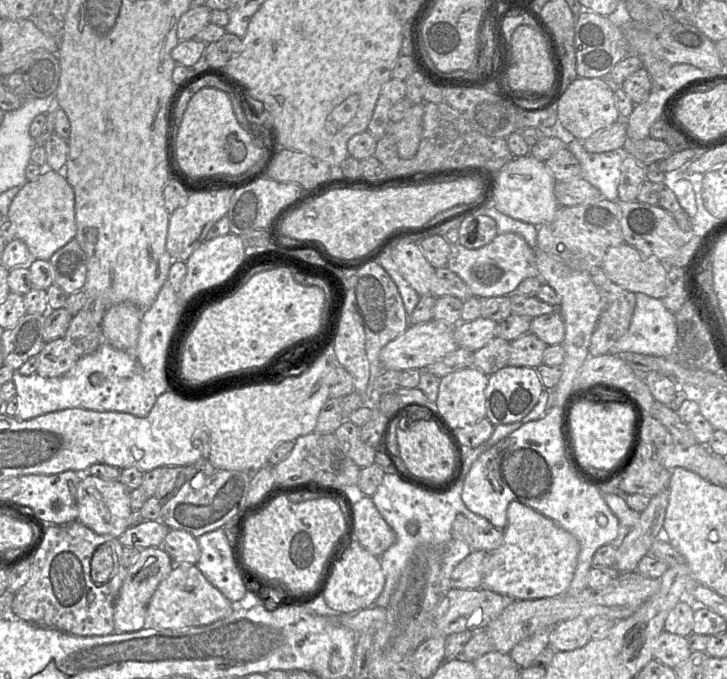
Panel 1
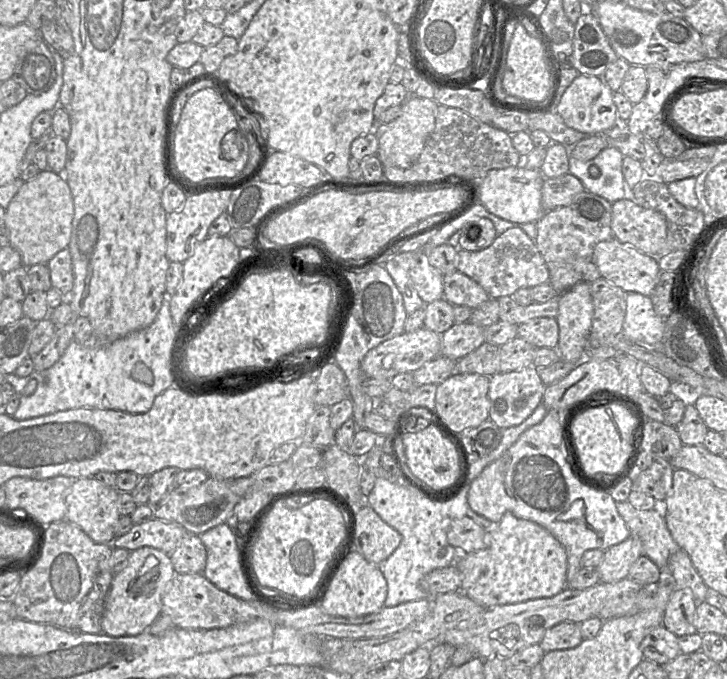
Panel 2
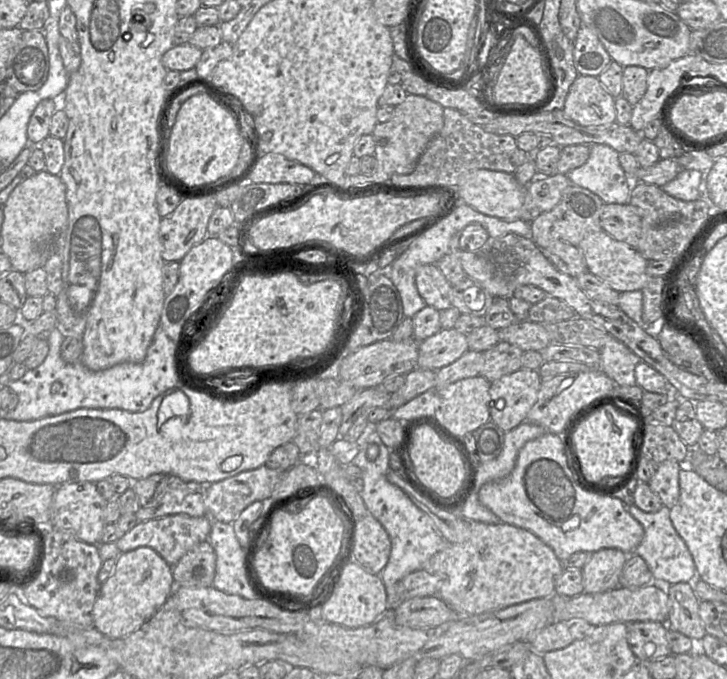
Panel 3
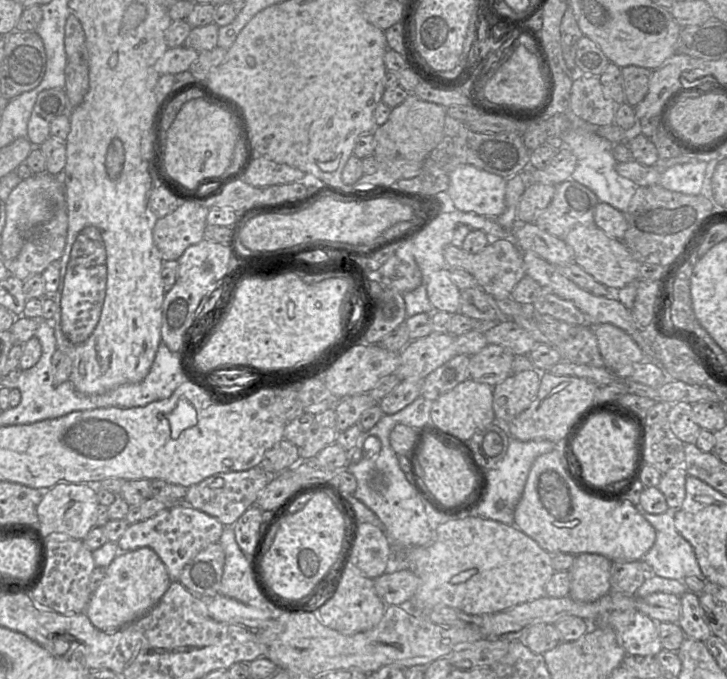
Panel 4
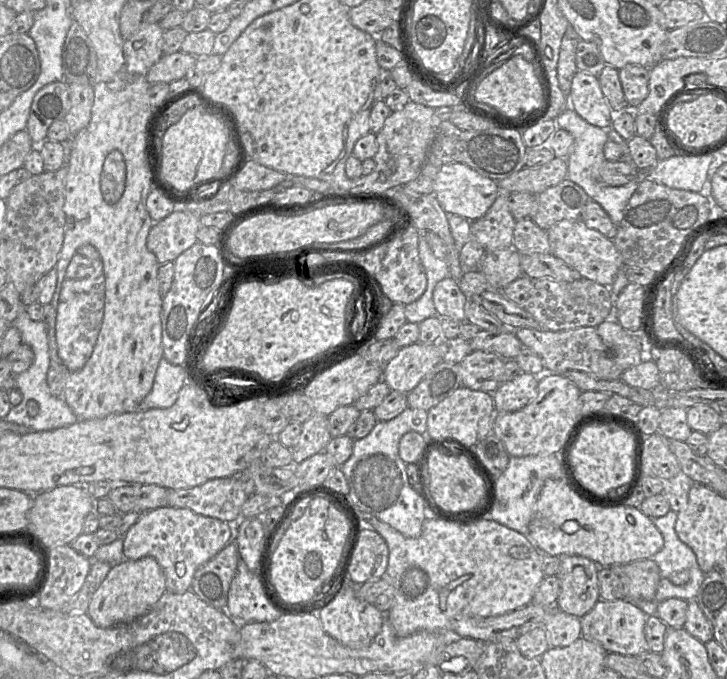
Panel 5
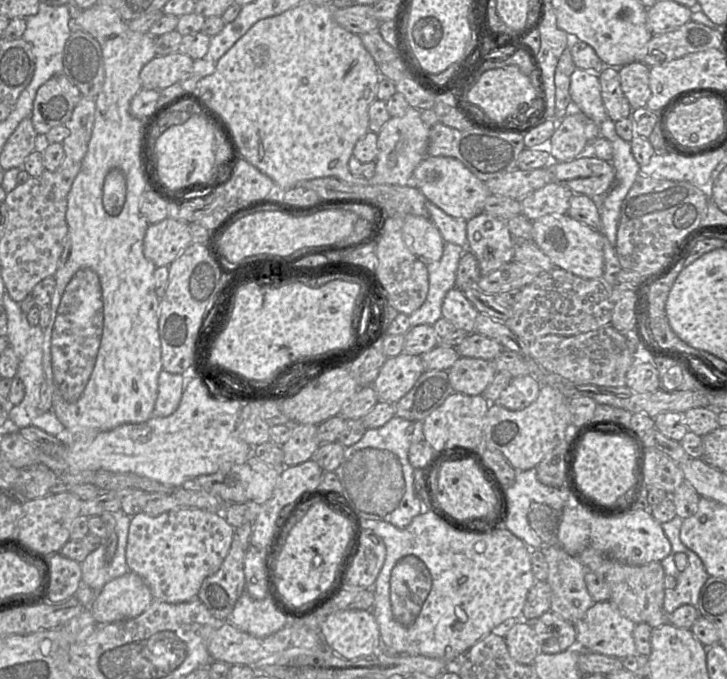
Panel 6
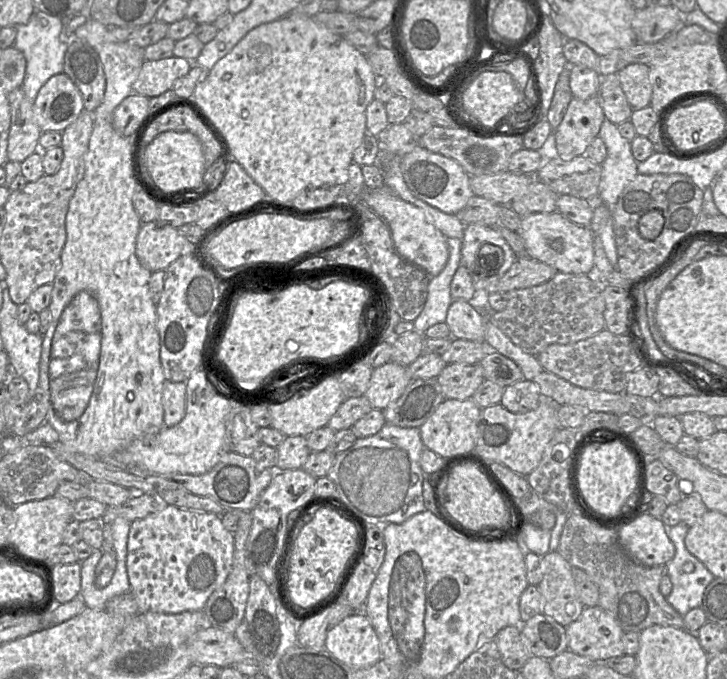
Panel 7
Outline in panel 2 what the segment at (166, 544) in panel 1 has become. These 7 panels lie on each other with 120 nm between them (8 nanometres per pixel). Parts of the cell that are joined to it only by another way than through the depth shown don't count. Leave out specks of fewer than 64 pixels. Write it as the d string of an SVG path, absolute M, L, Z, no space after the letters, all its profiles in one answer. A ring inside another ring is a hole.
M187 533L170 557L177 574L203 573L207 552L198 534Z

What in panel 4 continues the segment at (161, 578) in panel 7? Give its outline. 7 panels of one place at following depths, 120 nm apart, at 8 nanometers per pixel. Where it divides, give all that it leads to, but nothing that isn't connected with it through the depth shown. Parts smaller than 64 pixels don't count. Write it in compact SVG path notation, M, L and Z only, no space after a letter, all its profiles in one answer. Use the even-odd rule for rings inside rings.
M178 504L158 512L155 516L130 524L117 542L119 552L133 551L142 547L153 549L166 566L172 581L178 581L184 566L200 551L221 537L224 525L188 504Z

